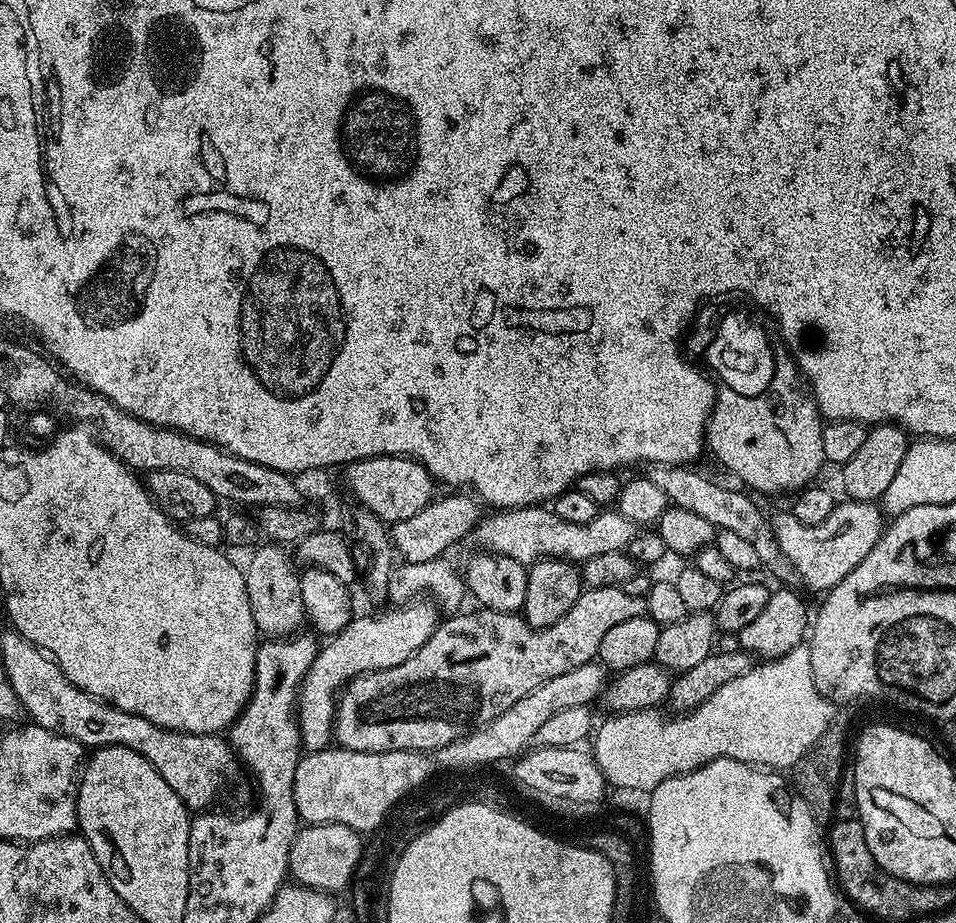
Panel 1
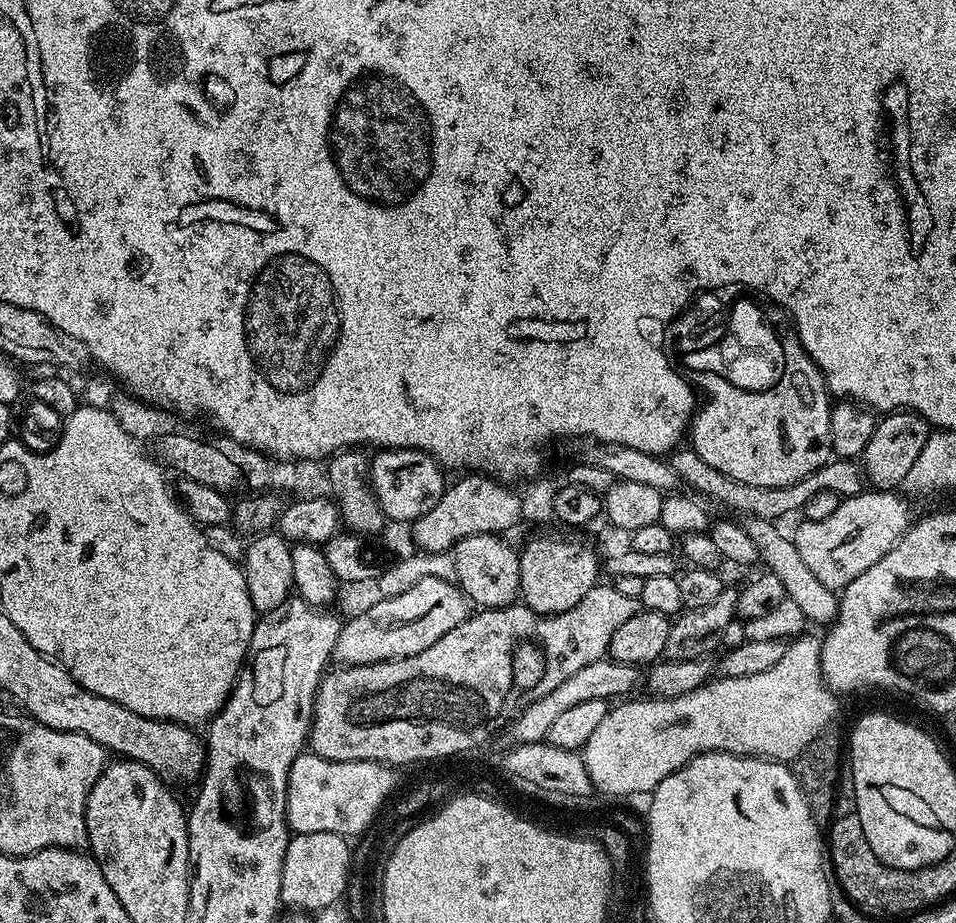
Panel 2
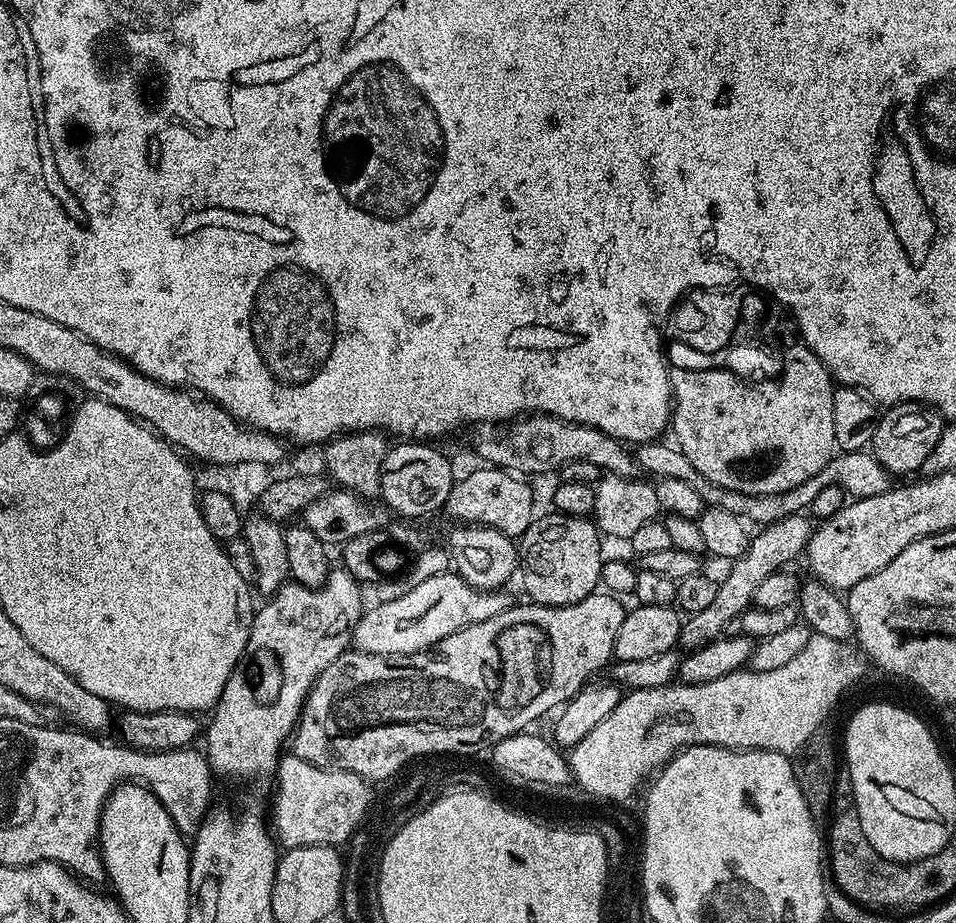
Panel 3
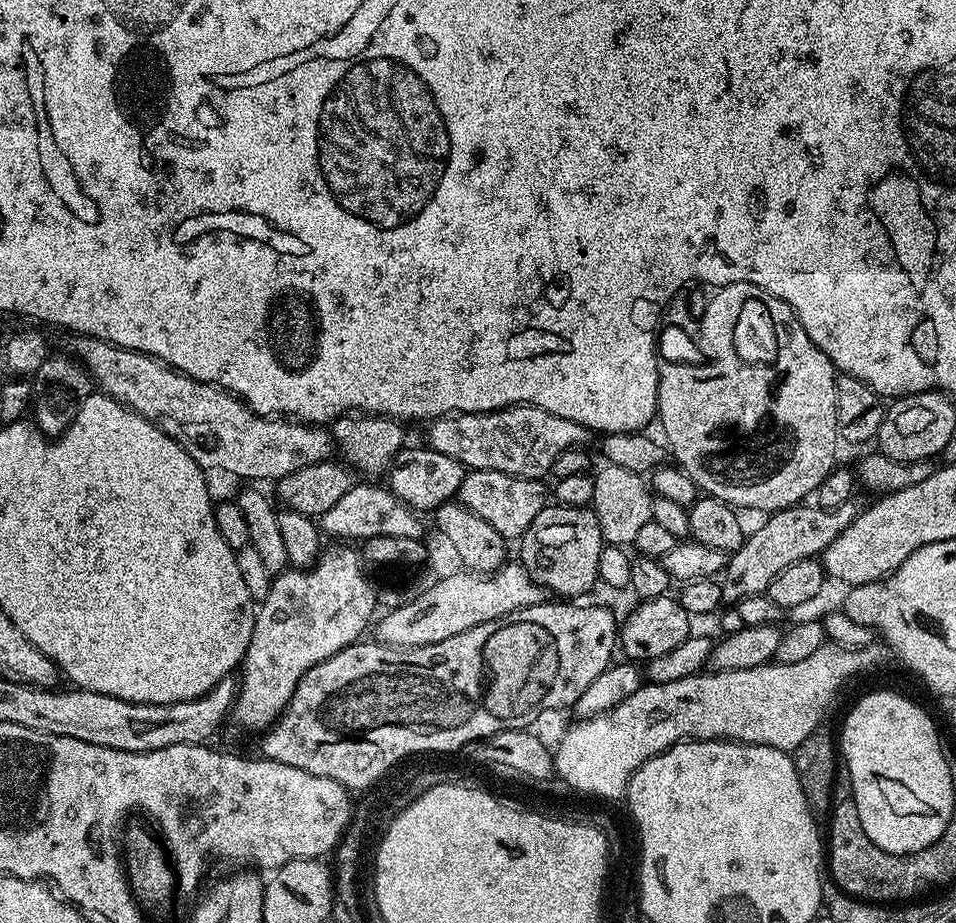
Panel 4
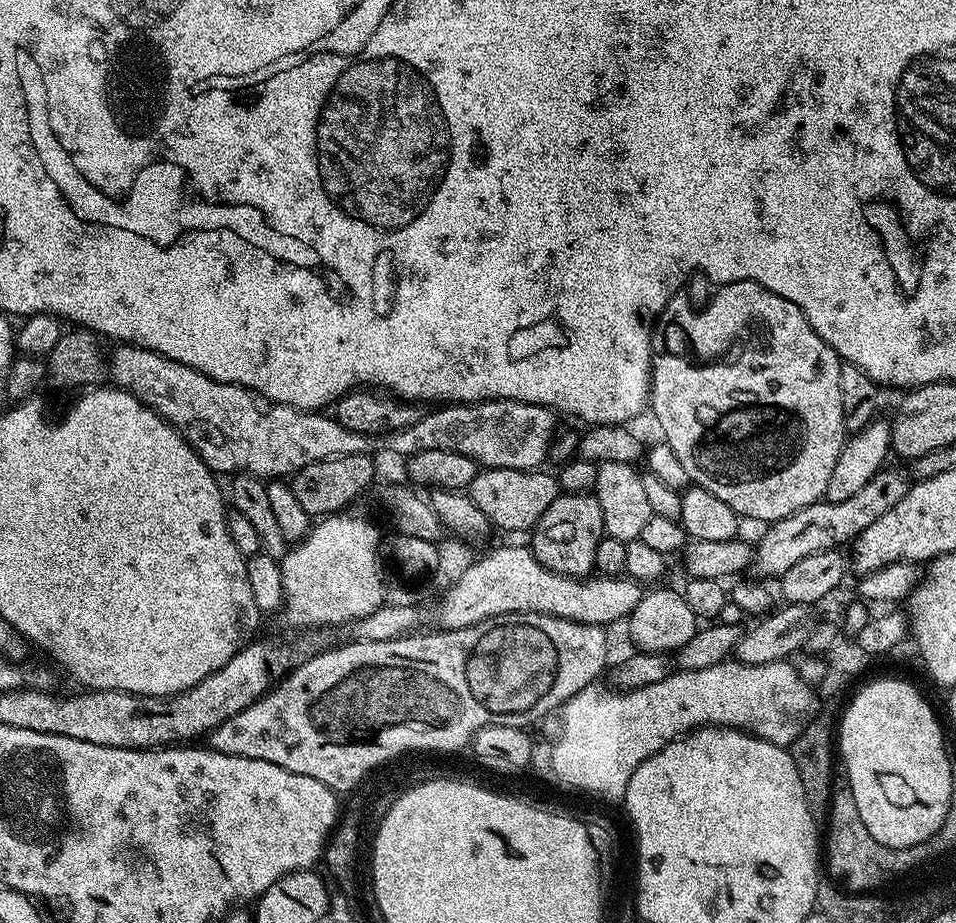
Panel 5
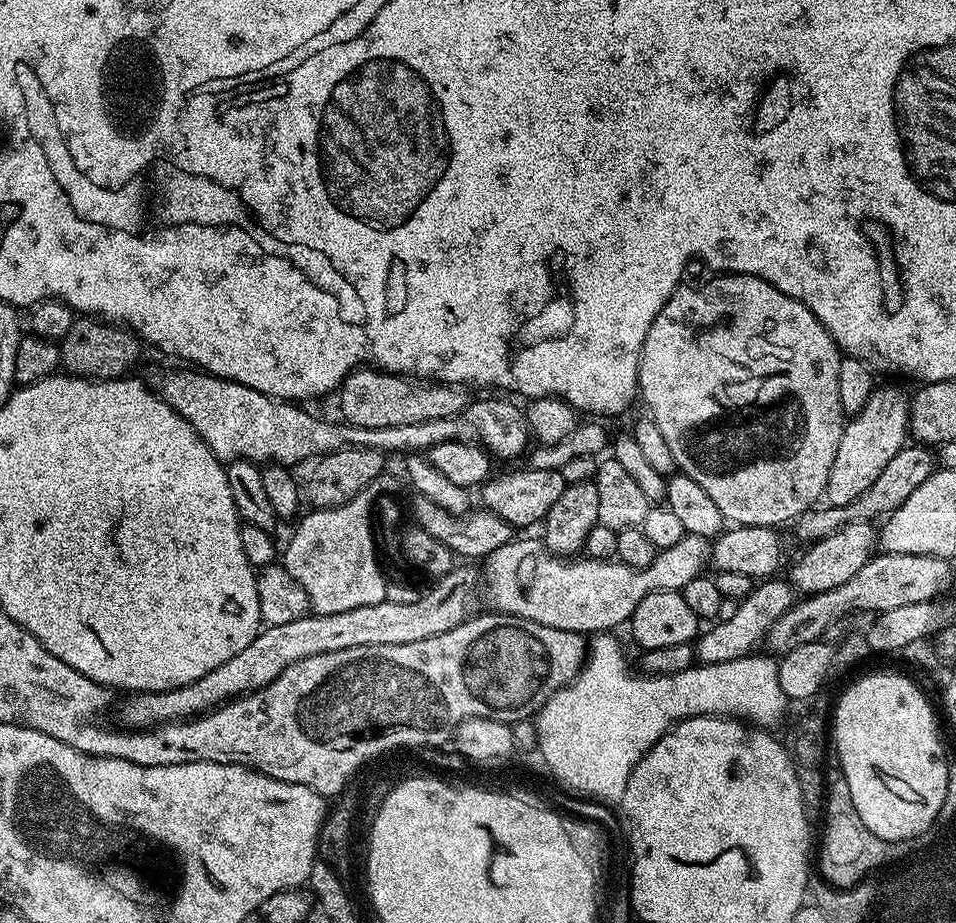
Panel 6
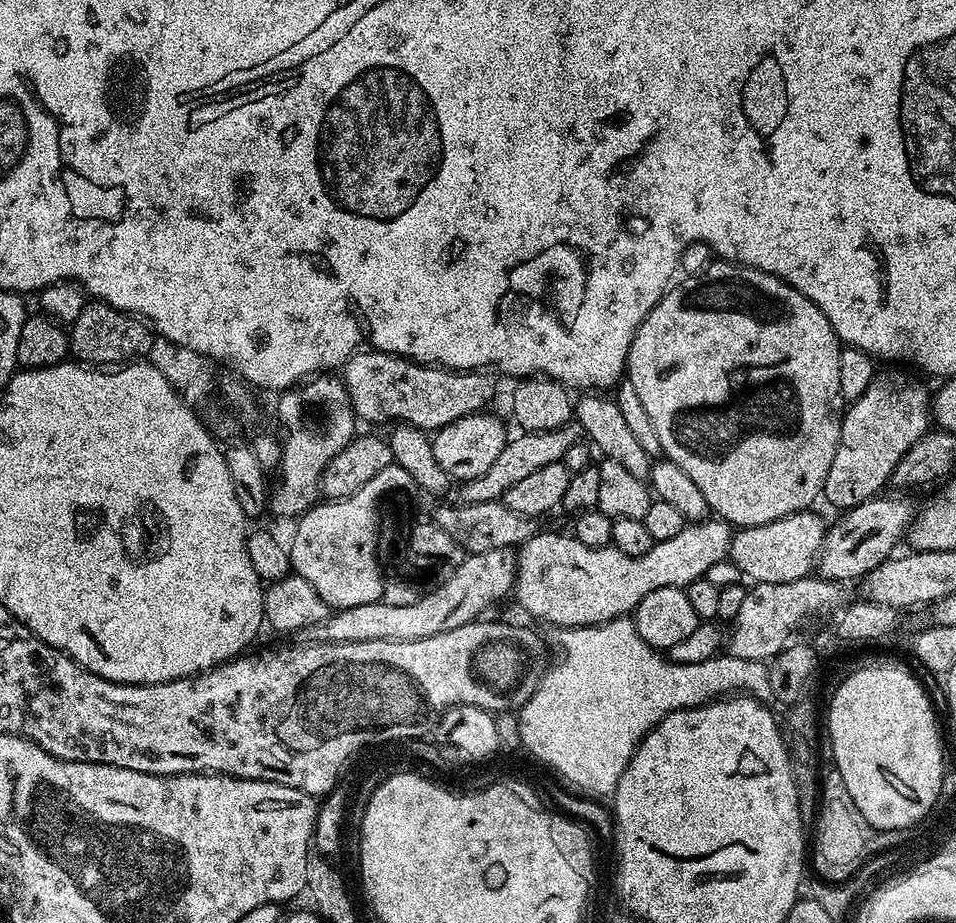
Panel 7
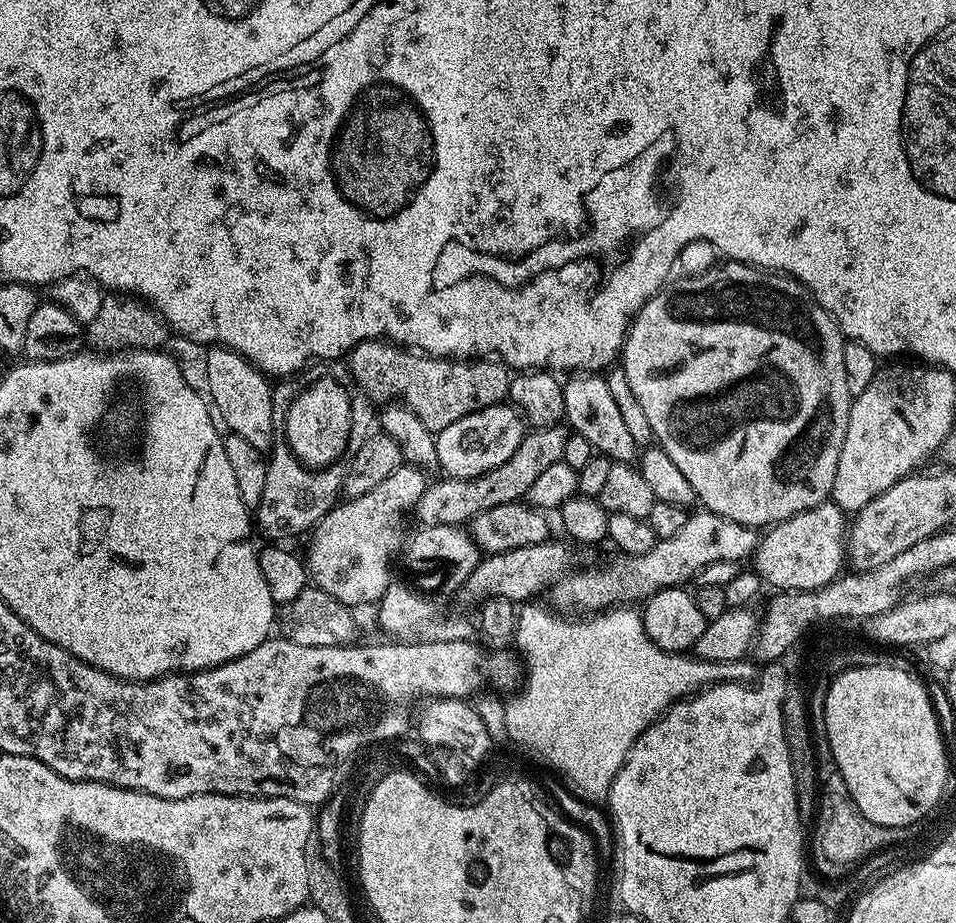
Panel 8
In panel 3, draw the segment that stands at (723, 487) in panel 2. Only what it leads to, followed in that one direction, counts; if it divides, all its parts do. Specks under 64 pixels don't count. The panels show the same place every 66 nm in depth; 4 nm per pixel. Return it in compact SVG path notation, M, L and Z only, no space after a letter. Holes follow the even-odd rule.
M663 439L653 440L639 445L635 449L634 455L641 473L649 472L649 474L644 474L662 480L678 478L682 482L690 482L690 486L694 486L694 490L698 490L704 505L710 508L730 510L730 514L738 514L752 526L767 526L782 518L801 515L805 510L811 509L814 497L831 484L838 485L844 491L845 497L852 500L878 498L878 494L886 494L894 487L894 476L883 468L882 463L871 450L865 450L863 452L840 452L833 455L832 460L826 462L826 466L822 466L822 470L818 470L818 474L814 474L814 478L808 478L806 482L802 482L802 486L796 486L794 490L765 496L742 494L734 490L726 490L722 486L702 478L702 474L698 474L698 470L694 470L694 466L690 466L690 458L686 458L686 454L682 454L679 448L671 443L668 443L669 445L664 443Z

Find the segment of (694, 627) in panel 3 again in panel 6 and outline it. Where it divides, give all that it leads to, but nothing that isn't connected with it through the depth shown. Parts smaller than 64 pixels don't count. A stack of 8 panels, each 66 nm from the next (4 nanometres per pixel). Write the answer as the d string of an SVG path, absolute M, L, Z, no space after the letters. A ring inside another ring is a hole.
M906 446L901 452L894 454L894 458L887 464L886 470L882 470L878 482L874 482L874 486L870 486L870 490L866 490L866 494L854 498L854 502L841 508L813 506L807 512L796 517L794 527L796 527L797 538L804 540L803 542L815 542L834 534L848 524L863 520L876 522L881 518L887 518L894 510L898 510L898 506L902 506L902 502L906 502L906 498L910 498L910 494L914 494L914 490L918 490L918 486L922 486L922 482L926 482L926 478L930 478L934 471L933 449L928 446L914 447L916 448Z

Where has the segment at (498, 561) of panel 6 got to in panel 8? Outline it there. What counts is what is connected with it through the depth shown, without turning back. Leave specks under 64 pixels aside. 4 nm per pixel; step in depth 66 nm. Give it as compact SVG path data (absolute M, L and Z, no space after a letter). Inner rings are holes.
M707 510L692 512L686 526L678 534L657 540L650 551L641 556L617 555L617 560L601 568L569 571L551 585L551 607L560 614L599 614L609 608L628 606L637 600L643 602L664 588L679 588L695 581L696 575L714 562L744 562L755 553L757 529L747 528L733 520L722 518Z

